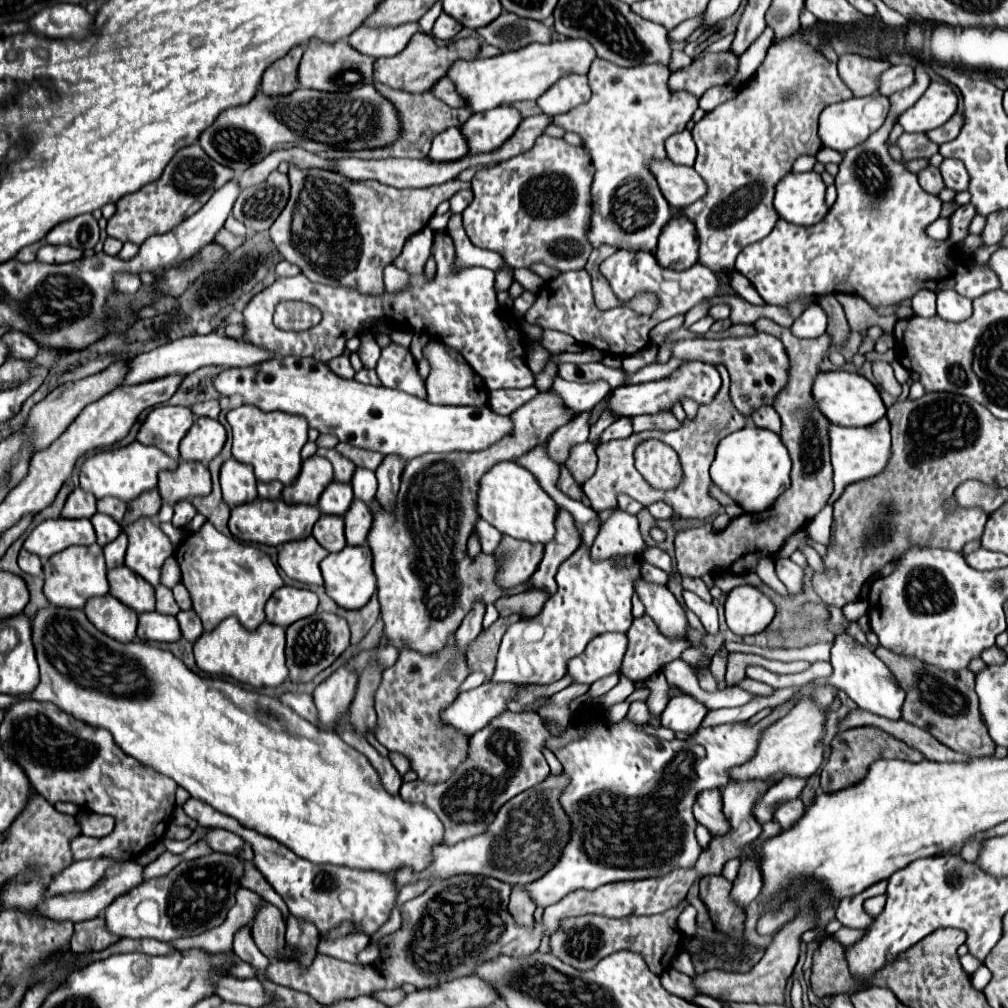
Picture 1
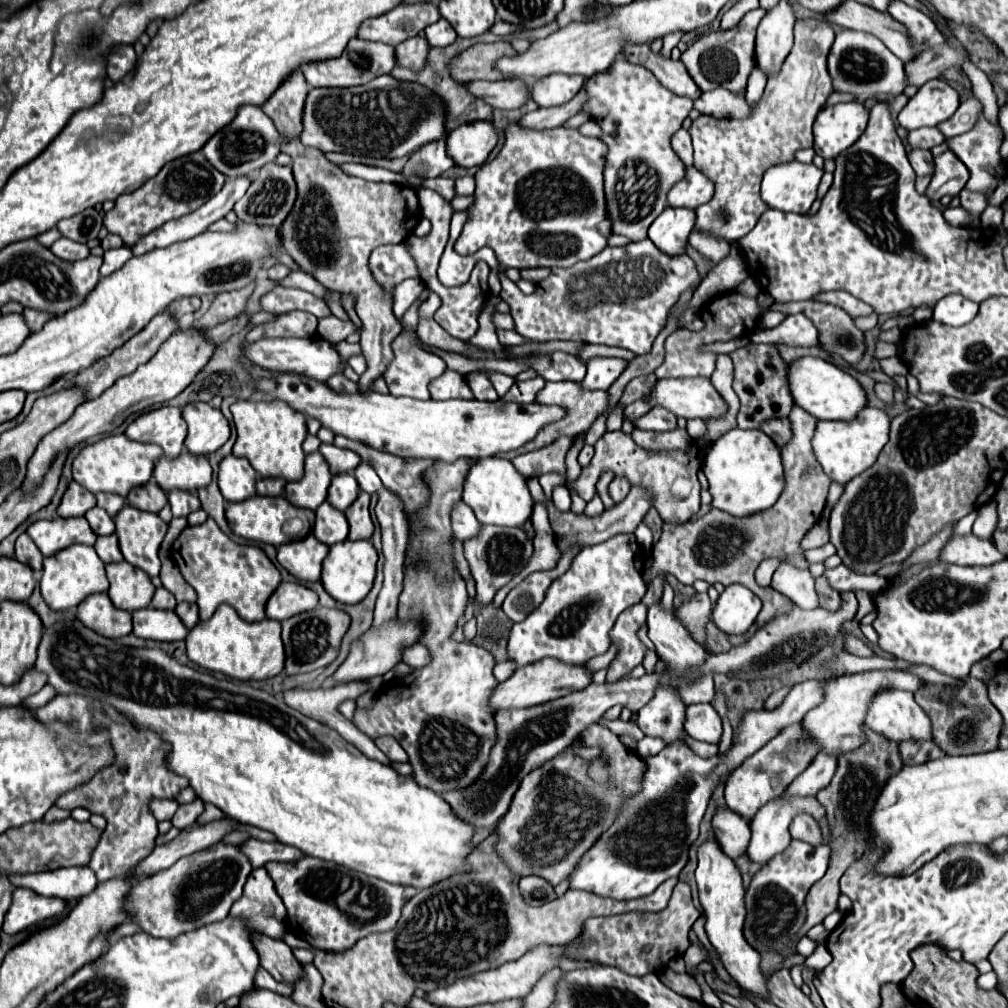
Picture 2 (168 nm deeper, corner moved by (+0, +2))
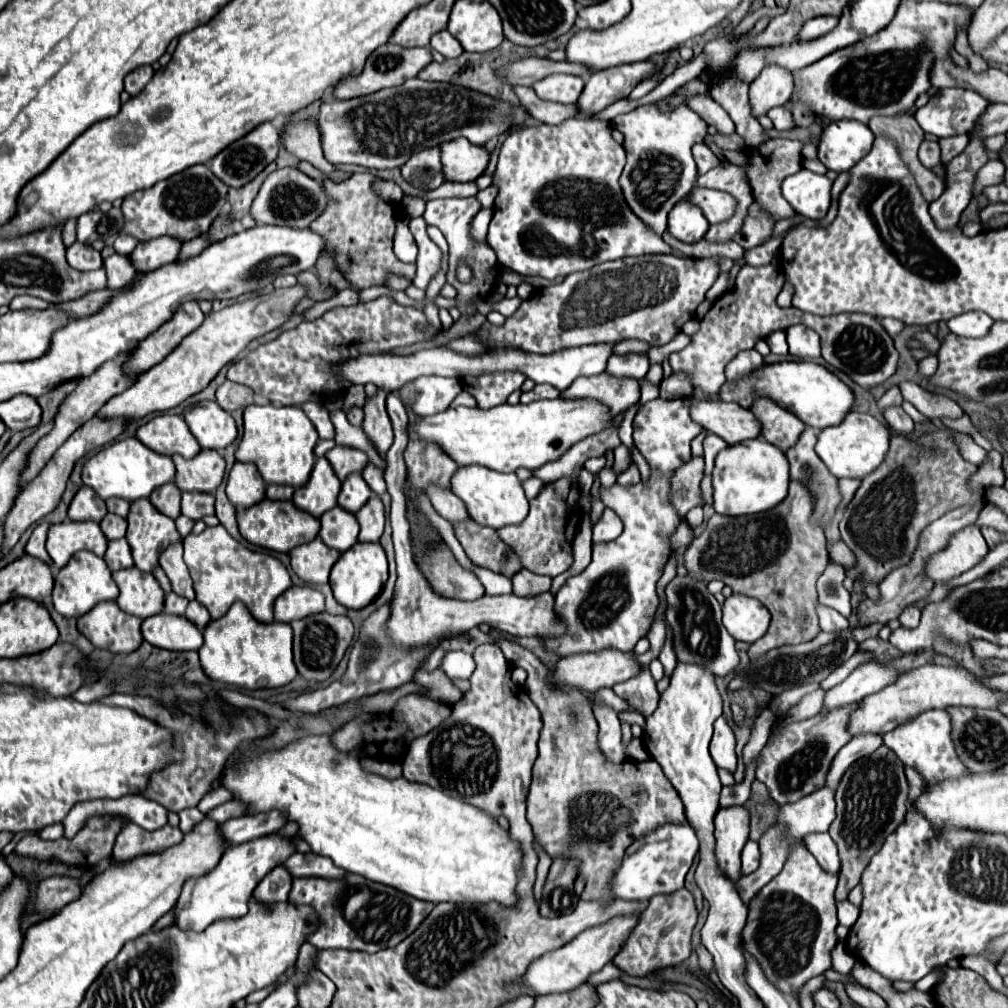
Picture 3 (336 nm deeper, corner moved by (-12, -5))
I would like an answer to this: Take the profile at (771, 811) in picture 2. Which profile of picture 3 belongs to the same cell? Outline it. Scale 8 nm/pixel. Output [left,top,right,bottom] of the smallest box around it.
[776,786,836,838]

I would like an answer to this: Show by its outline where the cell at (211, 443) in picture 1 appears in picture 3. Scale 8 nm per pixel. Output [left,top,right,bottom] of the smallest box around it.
[182,400,238,452]

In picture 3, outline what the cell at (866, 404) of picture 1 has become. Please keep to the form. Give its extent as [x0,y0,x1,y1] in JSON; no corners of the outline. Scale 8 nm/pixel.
[718,362,854,430]

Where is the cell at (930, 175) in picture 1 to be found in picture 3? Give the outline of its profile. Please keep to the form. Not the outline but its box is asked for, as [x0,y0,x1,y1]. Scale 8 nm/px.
[918,140,940,168]

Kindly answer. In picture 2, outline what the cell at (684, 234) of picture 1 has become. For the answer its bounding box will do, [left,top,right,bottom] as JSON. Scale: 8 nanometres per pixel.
[650,207,694,255]

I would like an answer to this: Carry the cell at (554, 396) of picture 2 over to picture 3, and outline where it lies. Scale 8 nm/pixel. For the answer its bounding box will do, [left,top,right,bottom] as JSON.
[562,372,640,414]

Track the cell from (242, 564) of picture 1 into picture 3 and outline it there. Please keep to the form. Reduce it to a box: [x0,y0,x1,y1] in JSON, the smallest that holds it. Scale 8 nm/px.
[182,524,292,622]

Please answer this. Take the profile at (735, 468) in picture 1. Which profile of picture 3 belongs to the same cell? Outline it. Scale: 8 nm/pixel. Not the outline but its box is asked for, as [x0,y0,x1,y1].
[712,438,788,516]

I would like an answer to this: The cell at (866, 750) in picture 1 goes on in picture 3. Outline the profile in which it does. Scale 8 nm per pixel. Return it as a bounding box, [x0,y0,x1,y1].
[830,746,908,900]

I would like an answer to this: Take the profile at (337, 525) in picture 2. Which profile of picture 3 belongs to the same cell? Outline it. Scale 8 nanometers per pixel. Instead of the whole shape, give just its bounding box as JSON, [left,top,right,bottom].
[318,506,358,552]

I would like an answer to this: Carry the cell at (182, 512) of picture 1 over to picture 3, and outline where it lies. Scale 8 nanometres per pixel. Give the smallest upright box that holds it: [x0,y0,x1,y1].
[182,492,214,520]

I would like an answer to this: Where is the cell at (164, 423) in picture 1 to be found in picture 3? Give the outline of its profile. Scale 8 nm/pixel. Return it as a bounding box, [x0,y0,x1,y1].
[136,414,200,458]

